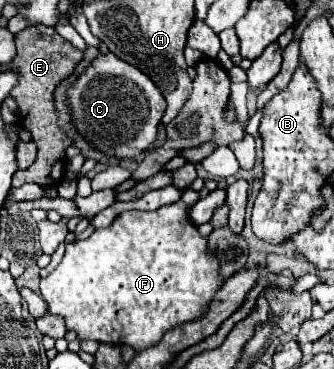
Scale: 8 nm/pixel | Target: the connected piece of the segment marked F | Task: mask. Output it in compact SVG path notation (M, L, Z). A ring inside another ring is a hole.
M180 200L154 212L128 210L120 214L112 226L94 230L84 240L66 244L66 254L58 268L40 280L40 292L48 304L48 312L62 316L66 328L76 330L78 338L118 346L130 344L140 352L156 344L168 328L200 318L222 282L218 276L218 260L208 254L206 238L198 234L188 218L186 204Z

